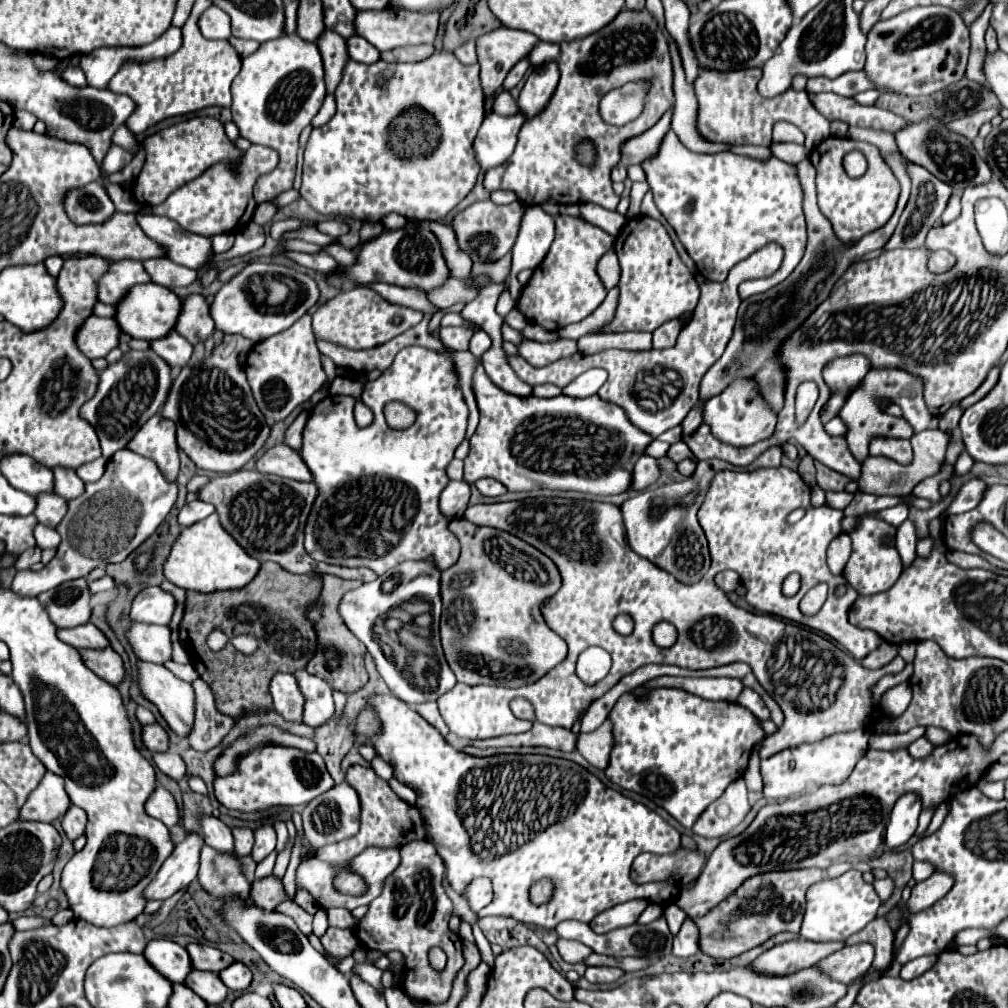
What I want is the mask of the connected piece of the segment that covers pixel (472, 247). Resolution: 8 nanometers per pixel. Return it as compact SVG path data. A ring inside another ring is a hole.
M481 200L457 212L451 220L451 228L455 230L459 248L473 260L499 260L513 248L513 240L517 240L521 218L523 218L523 202L519 200L505 206L497 206L491 200Z

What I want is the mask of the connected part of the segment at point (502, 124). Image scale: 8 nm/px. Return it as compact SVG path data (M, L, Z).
M521 110L513 116L499 116L499 114L491 112L483 120L477 140L475 140L477 160L483 170L503 164L513 154L517 134L525 120L527 118Z

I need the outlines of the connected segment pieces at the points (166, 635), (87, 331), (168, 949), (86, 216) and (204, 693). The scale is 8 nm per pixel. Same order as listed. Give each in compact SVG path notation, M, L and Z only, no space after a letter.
M133 620L125 636L131 644L131 650L137 654L137 658L155 664L163 664L171 660L171 632L167 626Z
M89 316L77 328L75 342L87 358L105 358L105 354L117 346L119 332L121 330L113 318Z
M151 940L145 946L143 956L169 982L183 982L193 970L187 950L171 940Z
M99 182L69 190L63 206L69 220L75 224L101 224L115 212L111 198Z
M201 678L191 682L191 686L195 690L195 722L187 740L191 748L207 752L217 746L233 728L233 718L221 716L221 712L217 712L213 692L209 692L209 686Z

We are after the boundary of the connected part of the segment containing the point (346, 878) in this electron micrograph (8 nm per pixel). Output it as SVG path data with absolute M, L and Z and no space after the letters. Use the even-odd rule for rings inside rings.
M341 870L337 874L337 888L341 888L341 892L349 892L349 894L361 894L365 892L365 882L359 876L353 876L351 872Z

